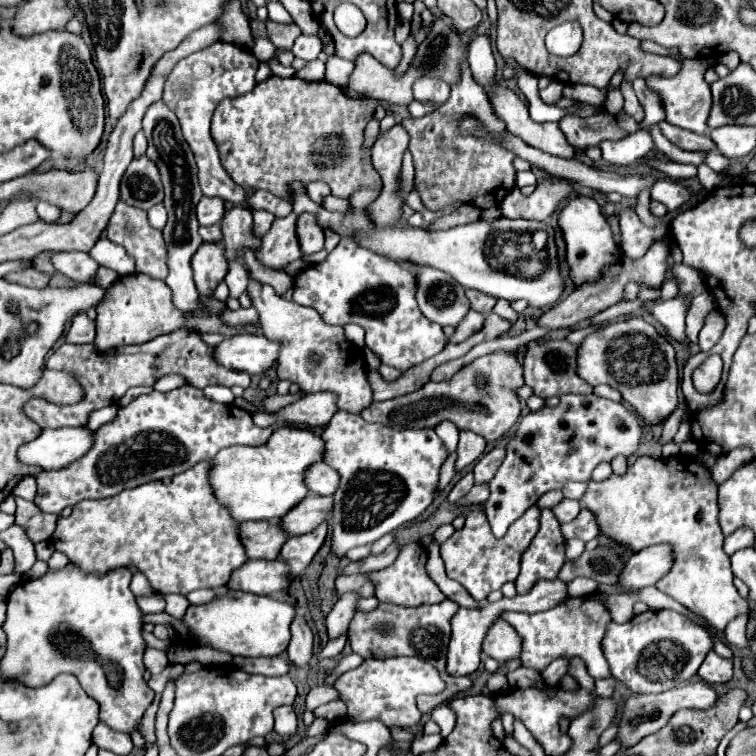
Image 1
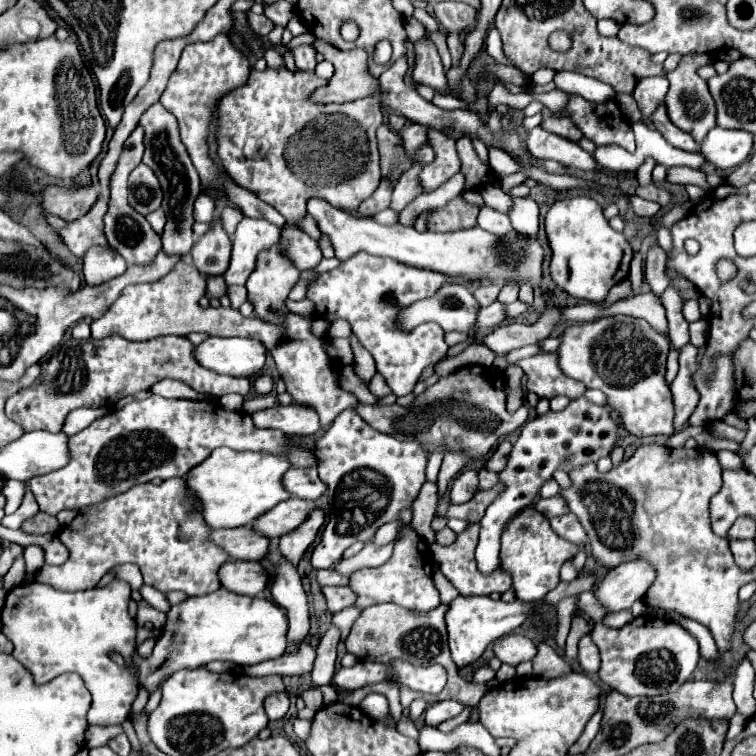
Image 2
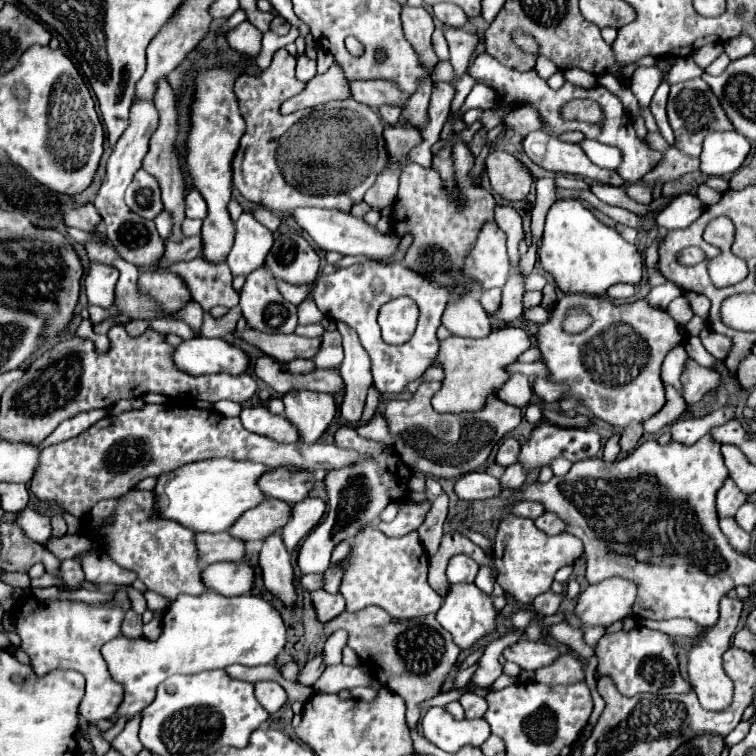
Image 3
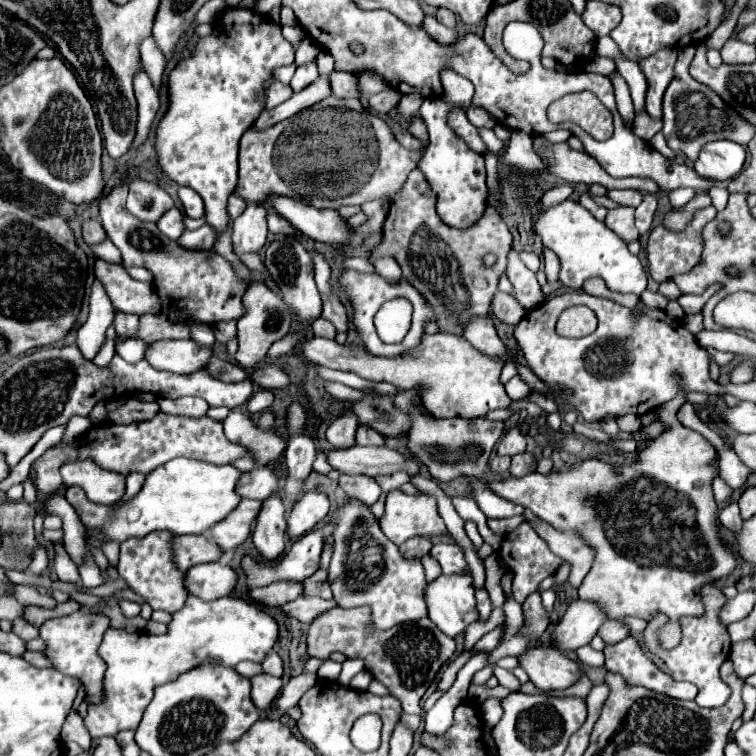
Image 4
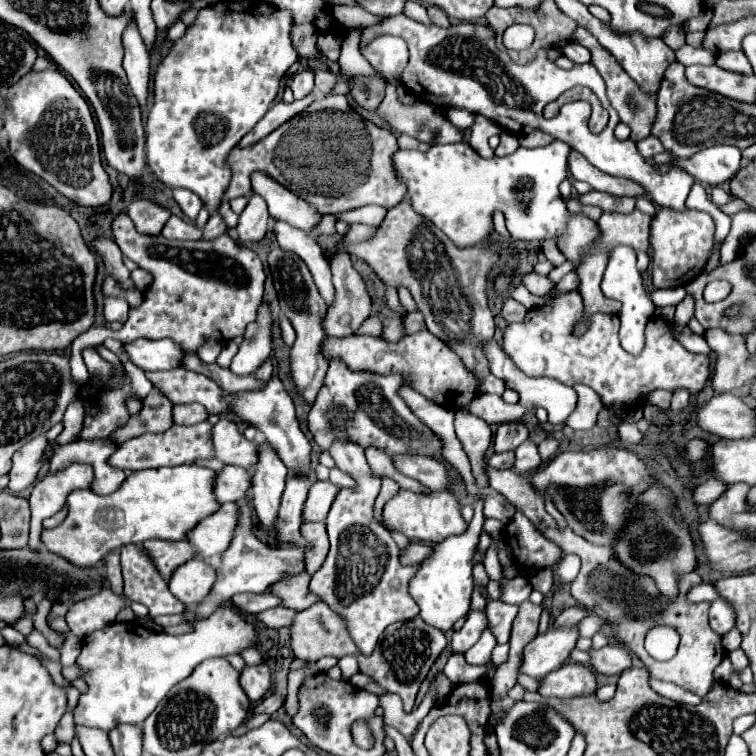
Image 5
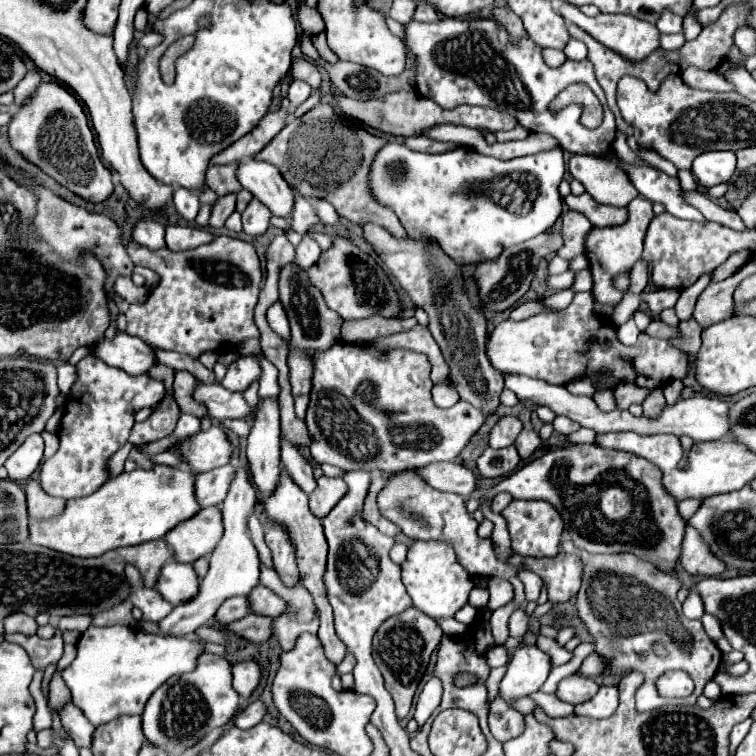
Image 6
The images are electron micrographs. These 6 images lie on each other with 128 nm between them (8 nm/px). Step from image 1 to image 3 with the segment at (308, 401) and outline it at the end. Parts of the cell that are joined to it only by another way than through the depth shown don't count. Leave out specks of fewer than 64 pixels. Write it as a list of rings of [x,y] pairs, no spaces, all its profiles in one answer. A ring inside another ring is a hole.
[[[266,406],[244,408],[240,414],[240,420],[242,420],[244,428],[248,428],[250,432],[260,432],[260,434],[272,436],[274,440],[280,440],[282,444],[294,444],[300,440],[298,428],[284,416],[272,414]]]

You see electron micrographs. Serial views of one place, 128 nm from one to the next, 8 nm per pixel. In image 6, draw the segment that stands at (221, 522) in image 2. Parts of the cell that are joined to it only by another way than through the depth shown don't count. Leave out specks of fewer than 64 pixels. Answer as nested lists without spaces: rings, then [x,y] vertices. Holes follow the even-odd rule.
[[[162,464],[152,470],[136,468],[132,472],[122,472],[118,478],[104,482],[94,494],[68,500],[62,516],[30,520],[30,542],[68,556],[94,558],[112,548],[160,540],[174,526],[192,518],[200,510],[194,482],[194,472]]]

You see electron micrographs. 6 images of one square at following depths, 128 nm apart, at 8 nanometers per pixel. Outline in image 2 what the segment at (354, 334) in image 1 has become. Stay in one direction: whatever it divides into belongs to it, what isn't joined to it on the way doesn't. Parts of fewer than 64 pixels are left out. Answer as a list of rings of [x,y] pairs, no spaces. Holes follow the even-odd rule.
[[[342,319],[331,322],[329,335],[333,337],[349,338],[352,334],[350,324]]]

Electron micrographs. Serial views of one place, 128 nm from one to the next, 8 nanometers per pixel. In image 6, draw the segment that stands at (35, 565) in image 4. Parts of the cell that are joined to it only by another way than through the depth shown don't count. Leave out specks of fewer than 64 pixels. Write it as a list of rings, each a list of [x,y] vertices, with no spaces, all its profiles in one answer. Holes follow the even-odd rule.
[[[86,356],[78,362],[78,380],[66,402],[66,414],[60,424],[60,448],[48,458],[38,482],[48,496],[56,498],[80,498],[96,492],[106,480],[108,458],[128,442],[134,414],[148,406],[156,406],[164,398],[164,384],[152,380],[148,374],[132,376],[120,368],[104,364],[96,356]]]

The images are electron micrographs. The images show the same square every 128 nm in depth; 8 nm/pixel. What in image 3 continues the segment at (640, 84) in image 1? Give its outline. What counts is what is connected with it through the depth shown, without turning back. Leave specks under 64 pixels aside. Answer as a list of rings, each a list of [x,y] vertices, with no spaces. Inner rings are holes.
[[[690,56],[688,58],[678,58],[676,64],[672,66],[670,74],[668,74],[668,84],[676,84],[676,82],[682,82],[682,80],[688,80],[688,78],[696,78],[696,76],[702,76],[704,74],[704,68],[700,68]]]

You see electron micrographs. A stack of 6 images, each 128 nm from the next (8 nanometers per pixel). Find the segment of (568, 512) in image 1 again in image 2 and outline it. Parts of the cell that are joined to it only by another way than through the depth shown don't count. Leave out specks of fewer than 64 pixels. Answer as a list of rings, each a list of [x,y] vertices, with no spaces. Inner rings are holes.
[[[556,496],[556,498],[548,498],[548,500],[538,500],[536,504],[536,510],[538,512],[544,512],[544,516],[552,518],[552,516],[562,516],[562,514],[568,514],[568,504],[564,504],[566,500],[562,496]]]

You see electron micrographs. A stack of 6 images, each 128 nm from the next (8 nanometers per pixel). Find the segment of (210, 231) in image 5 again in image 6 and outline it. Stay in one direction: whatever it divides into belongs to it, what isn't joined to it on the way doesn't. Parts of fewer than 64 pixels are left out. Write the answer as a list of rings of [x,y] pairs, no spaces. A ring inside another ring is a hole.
[[[228,194],[228,196],[218,198],[216,206],[212,208],[210,226],[212,226],[212,228],[222,228],[224,222],[226,222],[226,218],[234,212],[234,204],[236,204],[236,196],[234,196],[234,194]]]

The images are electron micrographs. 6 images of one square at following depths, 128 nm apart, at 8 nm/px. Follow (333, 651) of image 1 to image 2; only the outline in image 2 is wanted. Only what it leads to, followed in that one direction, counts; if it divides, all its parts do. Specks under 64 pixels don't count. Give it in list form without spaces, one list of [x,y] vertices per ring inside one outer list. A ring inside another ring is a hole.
[[[302,644],[296,654],[282,654],[280,658],[256,664],[256,666],[242,666],[246,676],[294,676],[294,674],[306,674],[312,672],[316,660],[316,648],[310,644]]]

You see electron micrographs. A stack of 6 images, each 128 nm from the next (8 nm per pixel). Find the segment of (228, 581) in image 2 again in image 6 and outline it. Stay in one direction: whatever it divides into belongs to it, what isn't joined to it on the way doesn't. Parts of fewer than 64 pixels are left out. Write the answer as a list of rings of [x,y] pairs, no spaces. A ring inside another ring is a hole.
[[[172,562],[162,568],[156,590],[172,606],[180,606],[196,596],[196,592],[200,590],[200,580],[198,580],[198,574],[192,564]]]

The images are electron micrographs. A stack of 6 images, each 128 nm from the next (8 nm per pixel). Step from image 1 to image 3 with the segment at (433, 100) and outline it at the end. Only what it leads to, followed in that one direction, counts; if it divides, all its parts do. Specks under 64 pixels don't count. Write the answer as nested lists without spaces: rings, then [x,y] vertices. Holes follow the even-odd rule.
[[[404,6],[402,8],[402,24],[404,24],[408,42],[412,44],[412,48],[416,50],[416,54],[420,58],[420,64],[428,70],[434,70],[434,66],[438,64],[438,56],[434,54],[434,48],[430,42],[432,32],[434,32],[432,16],[424,8]]]

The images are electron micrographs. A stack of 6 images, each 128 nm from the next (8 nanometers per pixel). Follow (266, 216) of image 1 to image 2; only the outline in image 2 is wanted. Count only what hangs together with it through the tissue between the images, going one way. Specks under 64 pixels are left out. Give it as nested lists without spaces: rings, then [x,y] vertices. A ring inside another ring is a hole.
[[[244,218],[238,224],[234,242],[232,242],[232,258],[226,274],[222,276],[226,286],[246,284],[252,268],[256,266],[256,256],[260,250],[270,248],[280,238],[280,228],[262,218]]]

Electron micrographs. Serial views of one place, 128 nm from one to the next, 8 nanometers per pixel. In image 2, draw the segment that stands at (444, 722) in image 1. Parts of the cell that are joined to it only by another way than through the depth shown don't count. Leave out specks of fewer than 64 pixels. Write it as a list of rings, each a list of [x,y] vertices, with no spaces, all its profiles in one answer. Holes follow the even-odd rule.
[[[446,700],[446,702],[438,702],[438,704],[432,704],[430,708],[426,708],[426,722],[428,724],[440,724],[448,718],[454,718],[462,712],[462,704],[456,702],[456,700]]]

